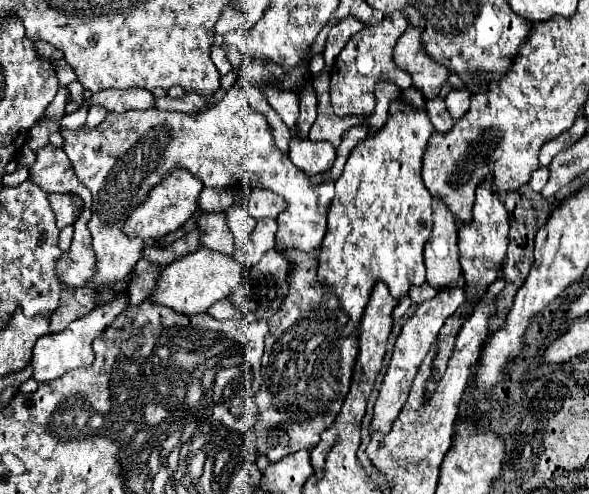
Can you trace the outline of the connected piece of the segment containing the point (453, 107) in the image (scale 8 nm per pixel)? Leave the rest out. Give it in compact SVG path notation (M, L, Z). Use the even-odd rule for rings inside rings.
M453 88L447 98L445 98L445 104L447 104L447 110L449 114L453 116L453 120L459 120L467 108L469 108L469 100L471 100L471 92L467 88Z

